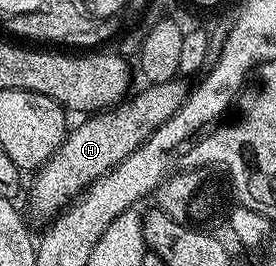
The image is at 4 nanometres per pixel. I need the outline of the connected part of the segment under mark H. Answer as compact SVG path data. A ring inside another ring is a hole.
M175 79L159 85L147 84L143 93L136 97L131 96L113 111L91 116L75 129L73 126L67 132L66 139L59 149L33 174L34 186L30 189L30 201L34 204L35 211L40 216L46 217L45 219L53 218L61 213L87 185L106 173L111 173L125 157L139 149L149 139L150 134L155 133L185 103L188 85L182 81L185 80Z

